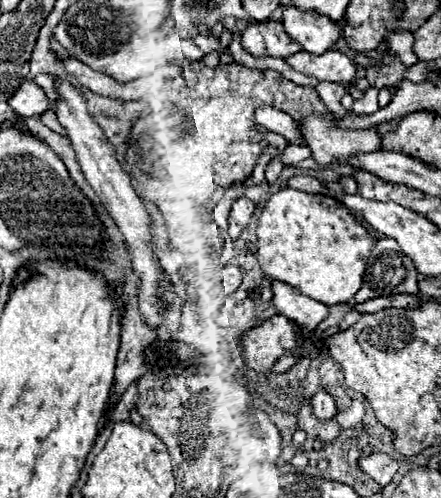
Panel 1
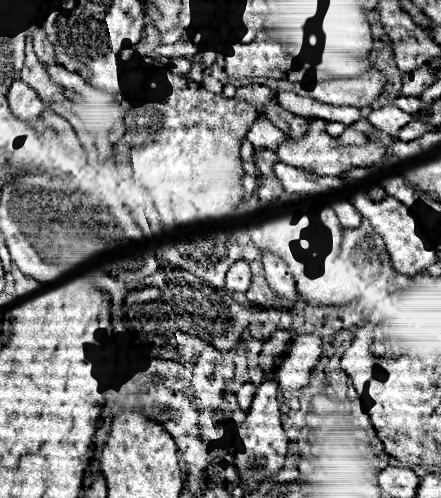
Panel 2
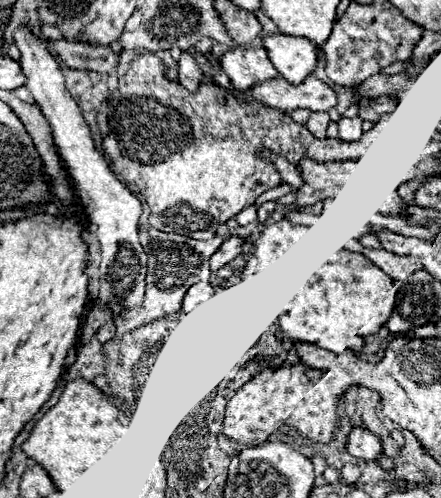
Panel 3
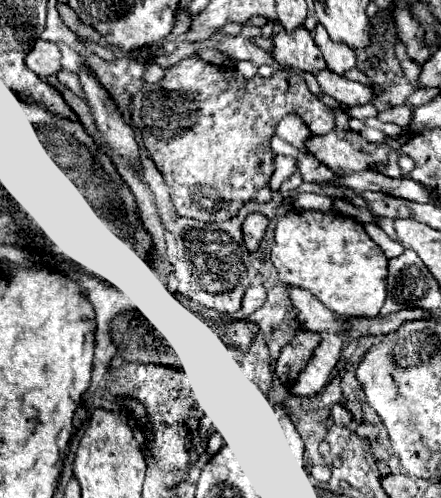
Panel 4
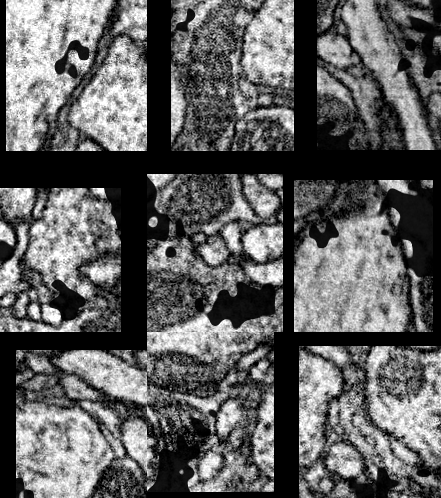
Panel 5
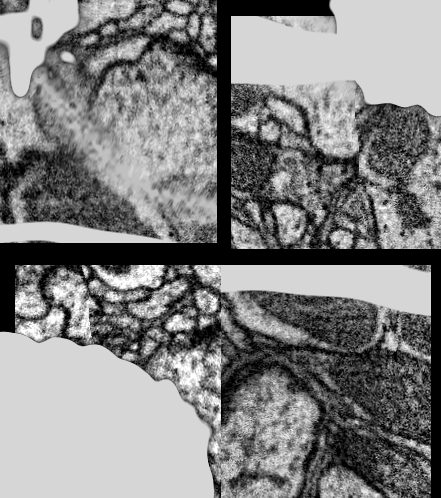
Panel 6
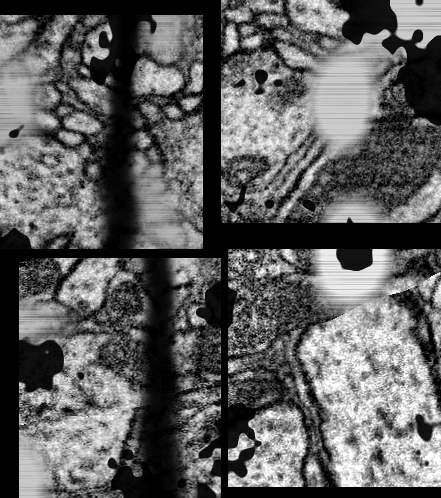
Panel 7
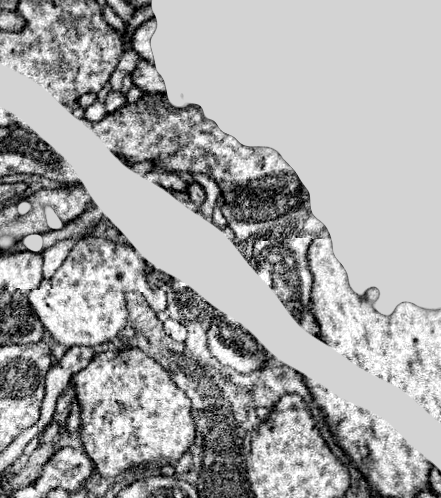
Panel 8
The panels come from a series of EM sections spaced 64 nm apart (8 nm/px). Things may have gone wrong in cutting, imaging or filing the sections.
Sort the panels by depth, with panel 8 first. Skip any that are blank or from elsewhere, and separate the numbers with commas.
8, 5, 3, 1, 4, 2, 7, 6

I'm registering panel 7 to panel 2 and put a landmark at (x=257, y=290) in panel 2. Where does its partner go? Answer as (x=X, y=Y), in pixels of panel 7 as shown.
(x=183, y=324)

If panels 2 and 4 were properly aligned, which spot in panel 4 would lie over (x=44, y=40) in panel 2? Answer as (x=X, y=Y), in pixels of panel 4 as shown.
(x=64, y=4)

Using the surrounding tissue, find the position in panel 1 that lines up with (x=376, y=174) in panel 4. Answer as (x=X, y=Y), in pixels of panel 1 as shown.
(x=360, y=152)

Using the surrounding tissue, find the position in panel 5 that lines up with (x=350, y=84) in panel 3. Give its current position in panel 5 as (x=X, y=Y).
(x=52, y=271)

